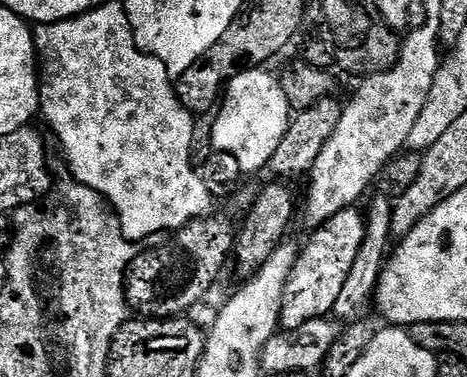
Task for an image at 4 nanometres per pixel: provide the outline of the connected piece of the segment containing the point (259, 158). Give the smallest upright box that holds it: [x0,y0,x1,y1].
[210,68,292,172]

